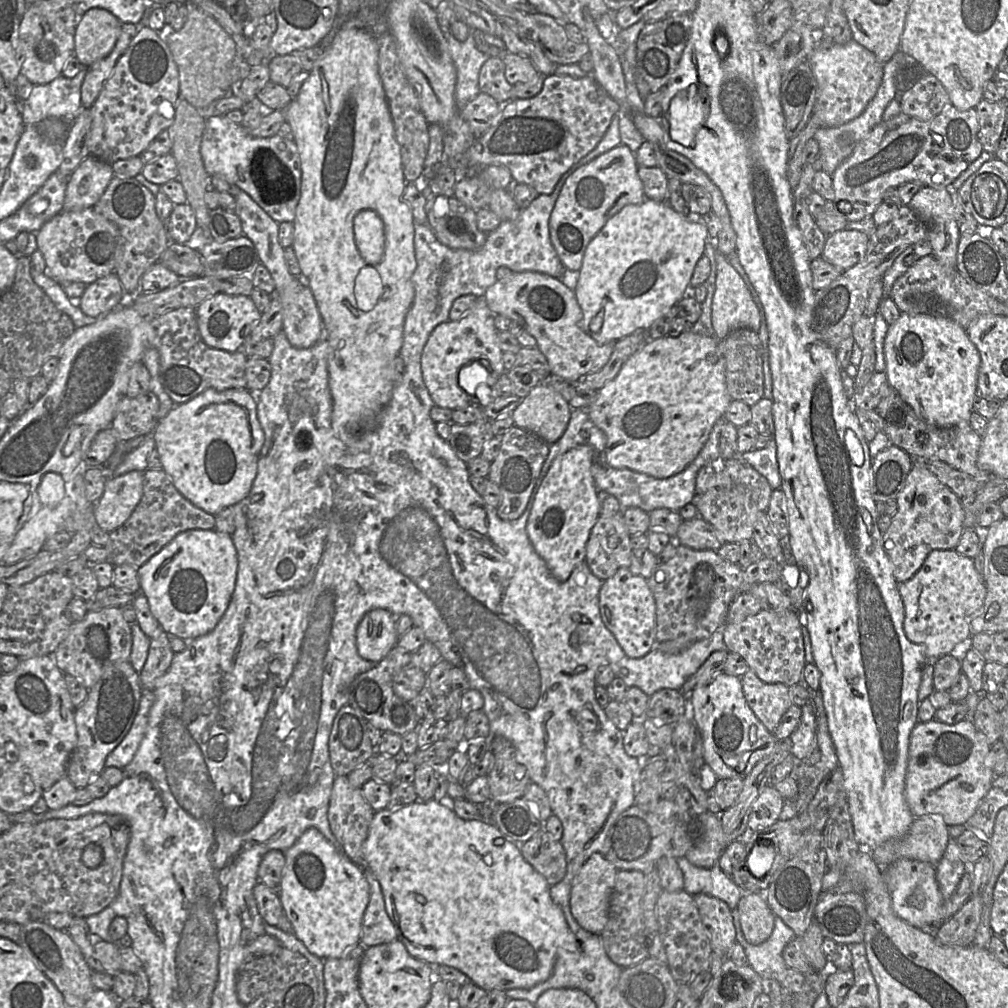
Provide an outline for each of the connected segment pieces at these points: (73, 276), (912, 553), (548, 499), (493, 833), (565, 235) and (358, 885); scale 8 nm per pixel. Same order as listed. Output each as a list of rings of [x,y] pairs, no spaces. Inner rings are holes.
[[[94,208],[77,212],[62,211],[35,233],[37,249],[46,263],[44,273],[60,285],[71,282],[89,285],[115,273],[123,253],[123,238],[119,229]]]
[[[912,467],[896,501],[898,511],[883,535],[883,547],[901,584],[918,572],[933,550],[956,548],[964,531],[964,511],[961,499],[924,467]]]
[[[579,445],[552,462],[538,492],[527,521],[527,534],[538,555],[545,561],[551,574],[560,582],[566,581],[573,570],[585,560],[586,545],[591,529],[600,516],[598,489],[591,472],[593,448]]]
[[[435,801],[414,803],[399,810],[382,810],[375,813],[368,837],[363,844],[365,865],[372,871],[381,885],[386,912],[391,919],[399,939],[409,954],[430,965],[448,965],[465,973],[473,983],[488,991],[511,988],[531,988],[545,981],[552,973],[559,948],[570,952],[579,950],[580,944],[570,930],[562,909],[550,896],[550,885],[545,877],[537,872],[522,856],[520,844],[511,841],[489,819],[464,820],[452,809],[452,801]]]
[[[620,144],[575,170],[565,181],[549,219],[551,242],[571,276],[576,275],[593,237],[624,206],[640,204],[646,198],[638,175],[635,153]]]
[[[314,827],[307,829],[284,855],[279,897],[294,935],[322,960],[339,958],[361,944],[363,917],[370,900],[363,869]]]

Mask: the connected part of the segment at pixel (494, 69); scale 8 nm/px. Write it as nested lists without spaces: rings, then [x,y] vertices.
[[[490,57],[479,73],[480,92],[492,96],[501,105],[511,100],[513,85],[505,78],[505,63],[498,57]]]

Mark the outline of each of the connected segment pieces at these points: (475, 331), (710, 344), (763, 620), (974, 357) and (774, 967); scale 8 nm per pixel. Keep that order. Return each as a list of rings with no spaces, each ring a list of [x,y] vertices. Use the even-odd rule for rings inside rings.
[[[478,297],[471,310],[459,320],[449,319],[437,325],[431,332],[422,352],[421,368],[423,380],[436,406],[455,410],[472,403],[472,396],[458,383],[458,373],[464,365],[474,360],[485,363],[489,372],[496,376],[505,373],[503,351],[498,345],[494,319],[495,314],[484,298]]]
[[[689,330],[681,333],[678,337],[664,336],[660,339],[649,340],[624,363],[614,379],[598,390],[595,401],[586,411],[593,423],[604,432],[607,438],[605,457],[608,465],[617,469],[630,469],[654,478],[668,478],[682,472],[697,457],[715,422],[720,417],[724,417],[731,400],[726,387],[725,359],[720,351],[720,340],[716,337],[698,335]]]
[[[762,609],[741,622],[726,623],[722,630],[725,649],[739,654],[763,682],[791,686],[803,681],[803,670],[807,663],[802,626],[796,610],[769,612]]]
[[[902,313],[888,328],[884,354],[889,384],[920,419],[942,428],[969,422],[981,358],[963,327],[943,317]]]
[[[775,916],[774,929],[770,937],[759,945],[749,943],[736,929],[736,942],[745,950],[748,964],[762,979],[763,993],[769,995],[769,980],[784,981],[788,968],[783,959],[785,946],[796,939],[794,931],[779,917]]]

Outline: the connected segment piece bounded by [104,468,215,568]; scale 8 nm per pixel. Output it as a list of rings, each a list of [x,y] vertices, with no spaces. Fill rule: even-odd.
[[[161,469],[144,471],[143,494],[130,517],[117,529],[109,532],[104,548],[107,561],[114,566],[142,566],[159,552],[177,534],[190,529],[214,529],[215,516],[196,507],[174,486],[167,473]]]

